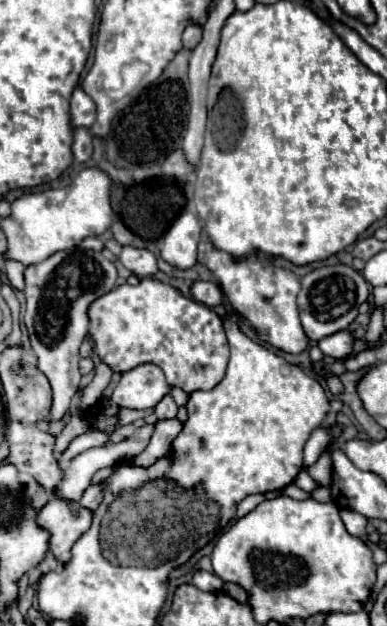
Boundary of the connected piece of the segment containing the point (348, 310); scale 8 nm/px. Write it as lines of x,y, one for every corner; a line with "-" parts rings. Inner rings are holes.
343,263
323,265
309,271
301,279
301,291
297,295
299,317
307,337
313,341
319,341
337,331
347,329
349,323
355,321
355,317
359,315
357,309
361,303
367,301
367,297
369,297
369,287
365,277
349,265
343,265

